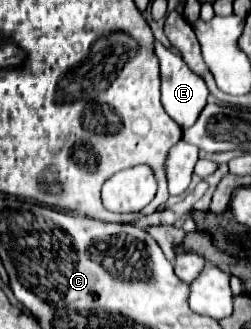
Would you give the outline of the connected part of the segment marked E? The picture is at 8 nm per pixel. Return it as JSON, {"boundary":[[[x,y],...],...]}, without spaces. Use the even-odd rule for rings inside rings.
{"boundary":[[[155,42],[155,52],[157,52],[157,58],[159,58],[159,64],[161,64],[161,100],[163,100],[163,108],[165,112],[185,130],[185,128],[191,128],[201,110],[205,108],[207,104],[207,96],[209,96],[209,90],[205,86],[205,82],[201,80],[201,76],[197,76],[195,72],[189,70],[189,66],[181,60],[179,54],[173,54],[169,52],[167,48],[163,48],[159,42]]]}

